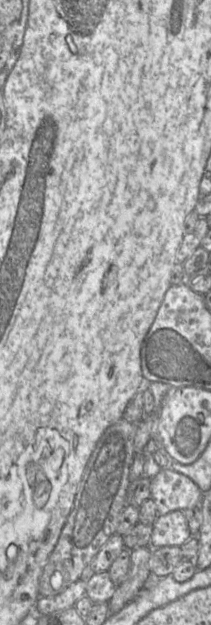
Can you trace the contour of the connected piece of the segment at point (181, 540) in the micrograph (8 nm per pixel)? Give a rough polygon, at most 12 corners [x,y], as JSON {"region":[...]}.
{"region":[[184,512],[159,515],[151,548],[181,546],[193,535]]}

